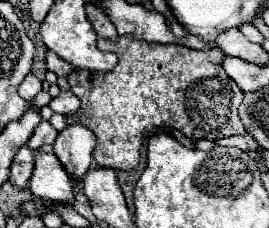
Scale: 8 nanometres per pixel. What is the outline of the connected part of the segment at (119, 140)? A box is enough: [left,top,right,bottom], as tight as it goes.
[66,35,246,171]

